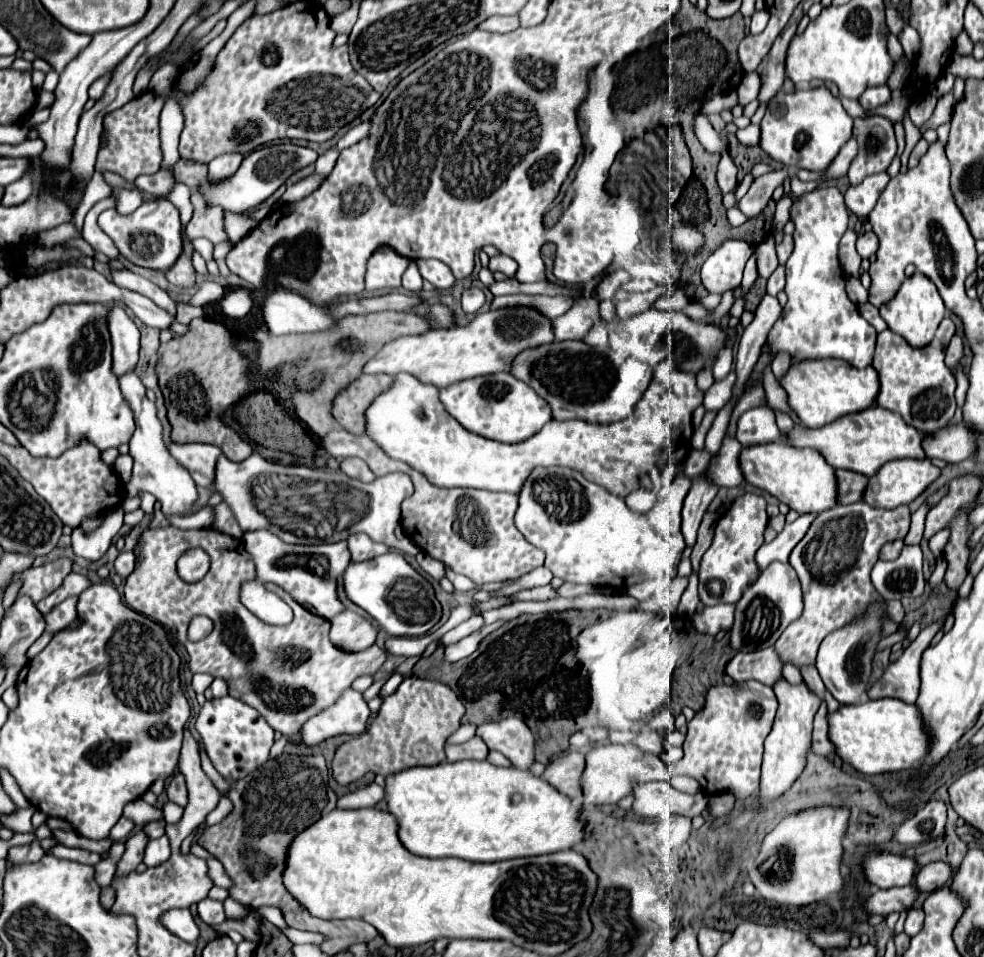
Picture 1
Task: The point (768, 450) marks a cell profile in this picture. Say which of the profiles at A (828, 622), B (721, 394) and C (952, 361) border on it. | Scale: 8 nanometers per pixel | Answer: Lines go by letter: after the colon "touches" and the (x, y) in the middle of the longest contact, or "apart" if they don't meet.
A: touches (827, 509)
B: apart
C: apart

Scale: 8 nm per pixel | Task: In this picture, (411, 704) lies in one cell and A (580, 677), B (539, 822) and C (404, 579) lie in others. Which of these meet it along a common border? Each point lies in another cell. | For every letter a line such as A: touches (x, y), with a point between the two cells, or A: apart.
A: touches (450, 689)
B: touches (414, 766)
C: apart

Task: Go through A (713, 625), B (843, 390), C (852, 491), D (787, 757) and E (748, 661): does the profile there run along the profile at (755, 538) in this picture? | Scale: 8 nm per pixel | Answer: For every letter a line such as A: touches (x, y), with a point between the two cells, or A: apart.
A: touches (721, 603)
B: apart
C: apart
D: apart
E: apart

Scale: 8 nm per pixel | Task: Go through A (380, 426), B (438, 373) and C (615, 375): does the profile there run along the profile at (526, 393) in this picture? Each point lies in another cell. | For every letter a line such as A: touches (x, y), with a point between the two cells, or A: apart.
A: touches (482, 435)
B: touches (473, 377)
C: touches (533, 390)

